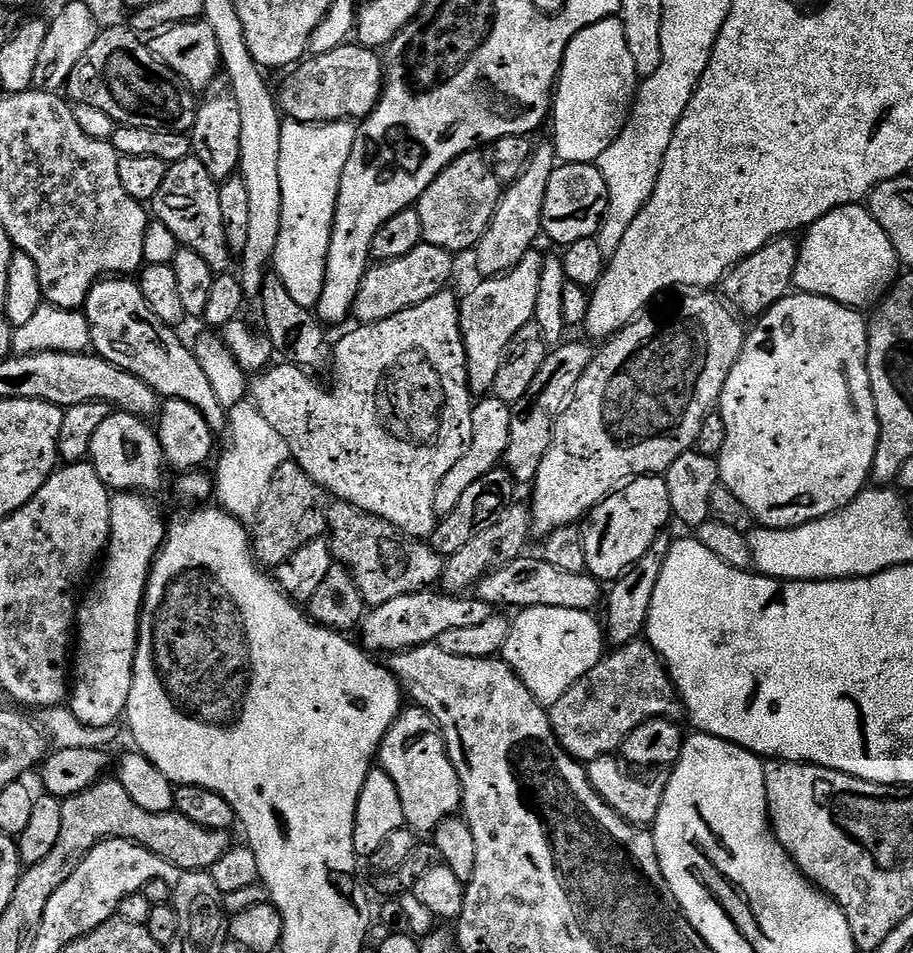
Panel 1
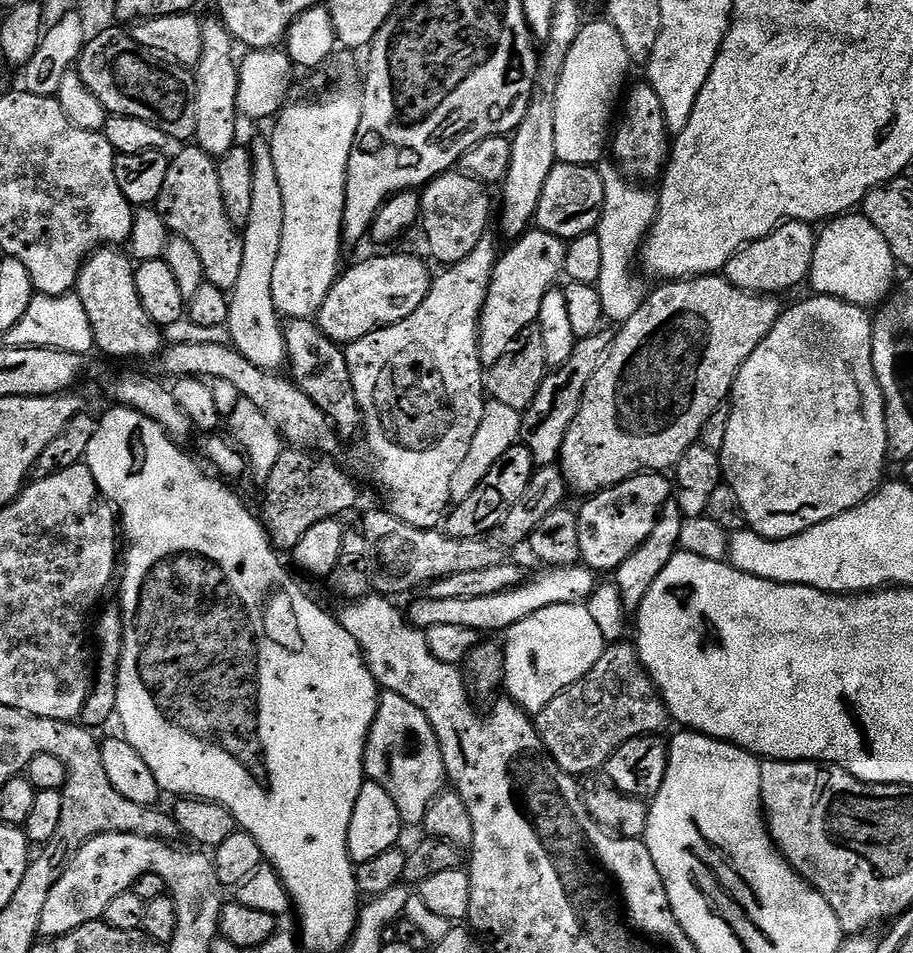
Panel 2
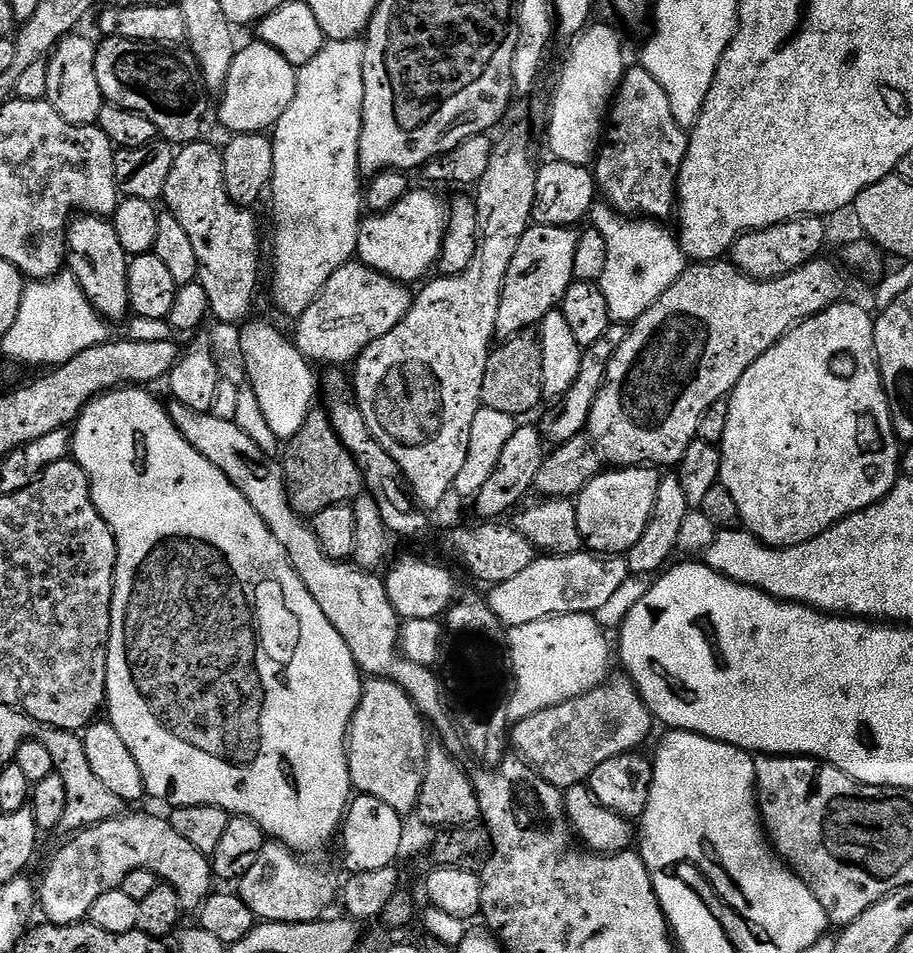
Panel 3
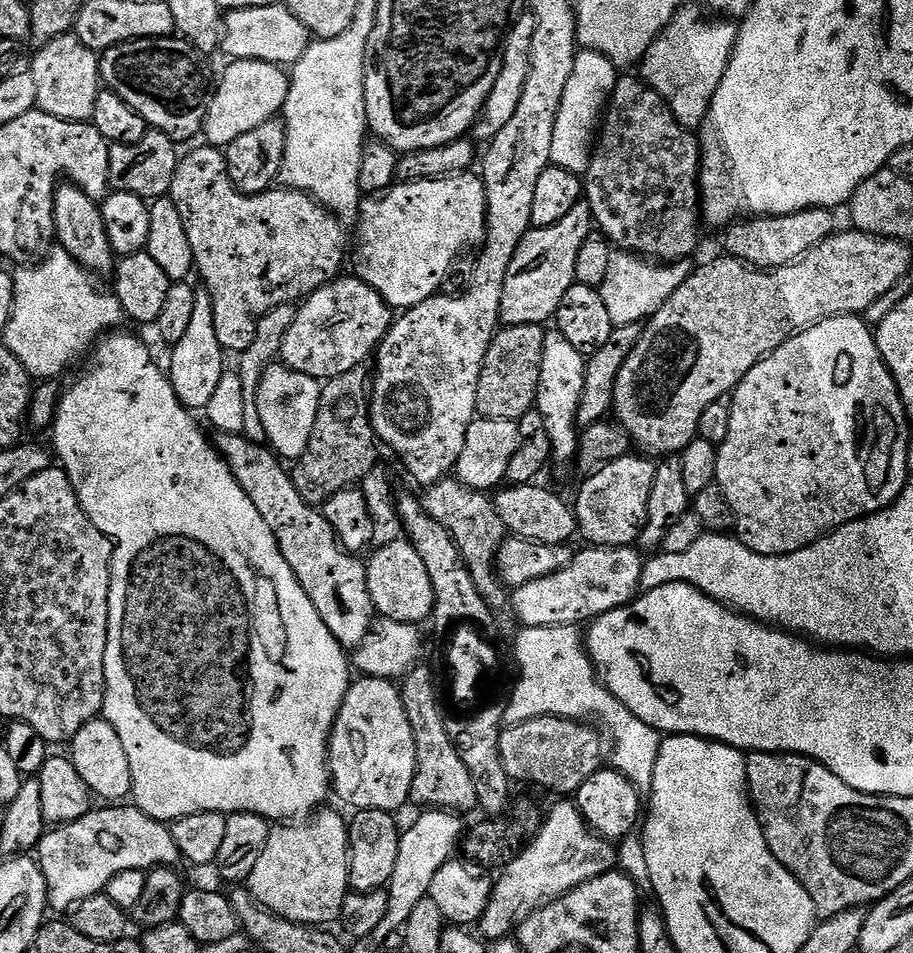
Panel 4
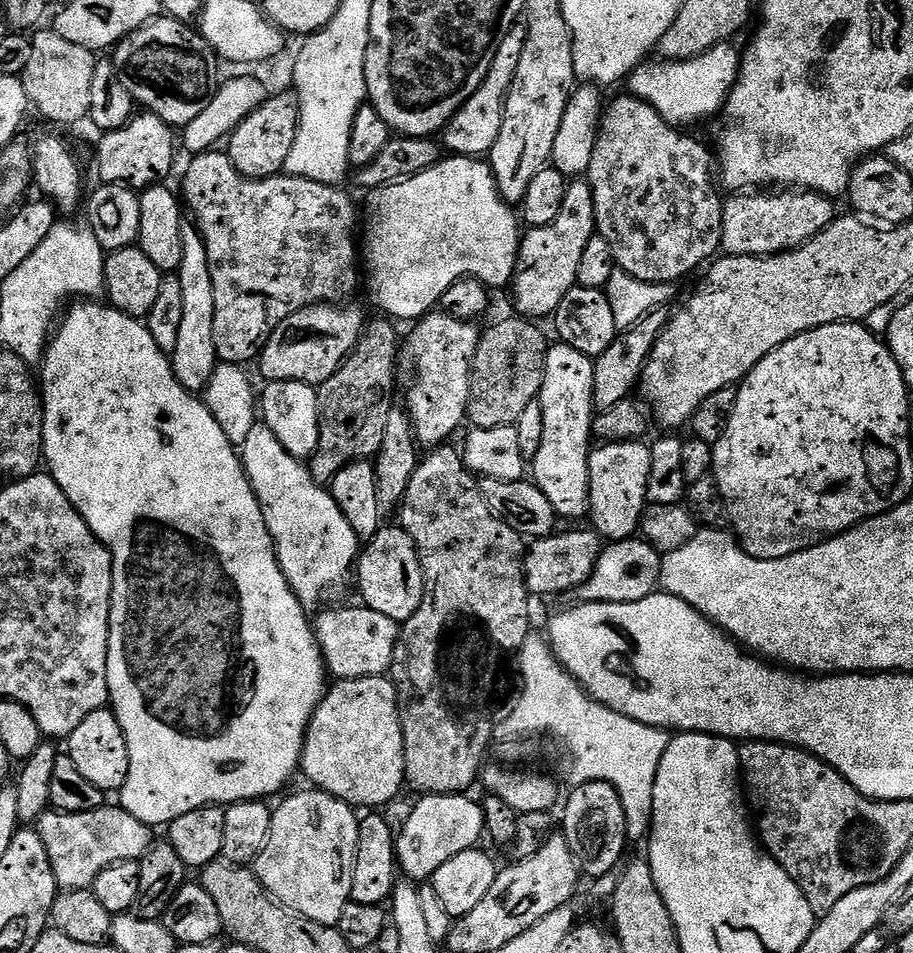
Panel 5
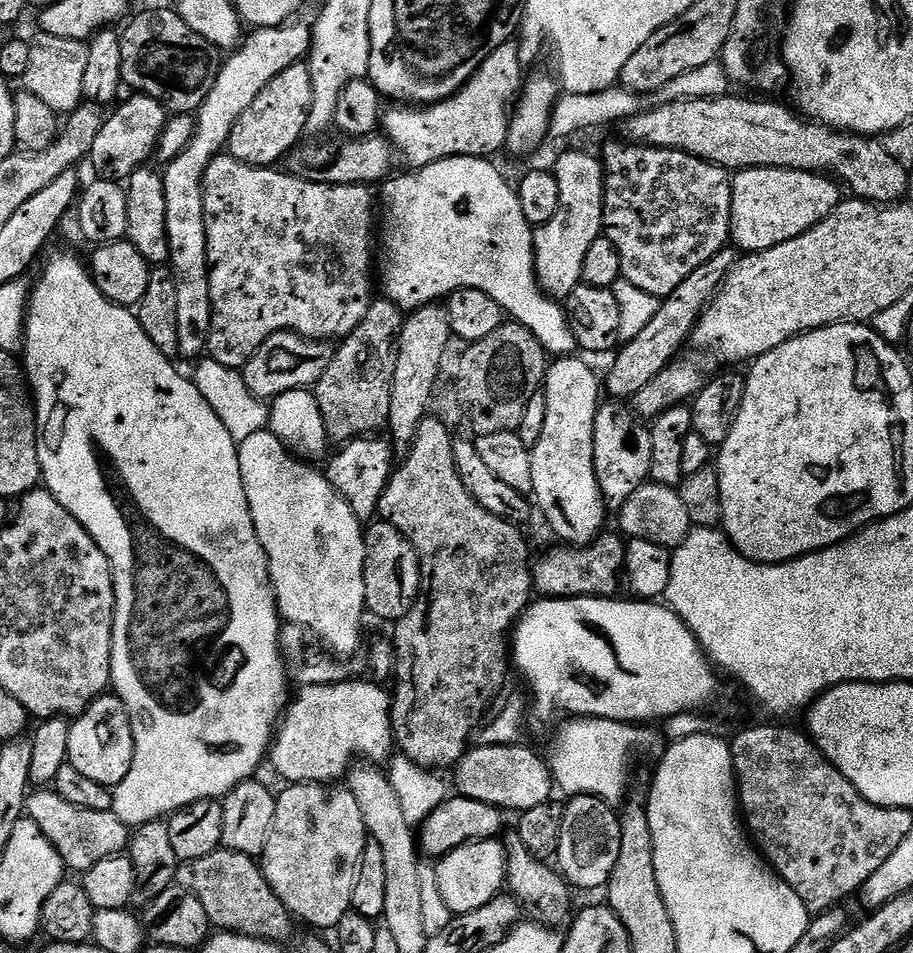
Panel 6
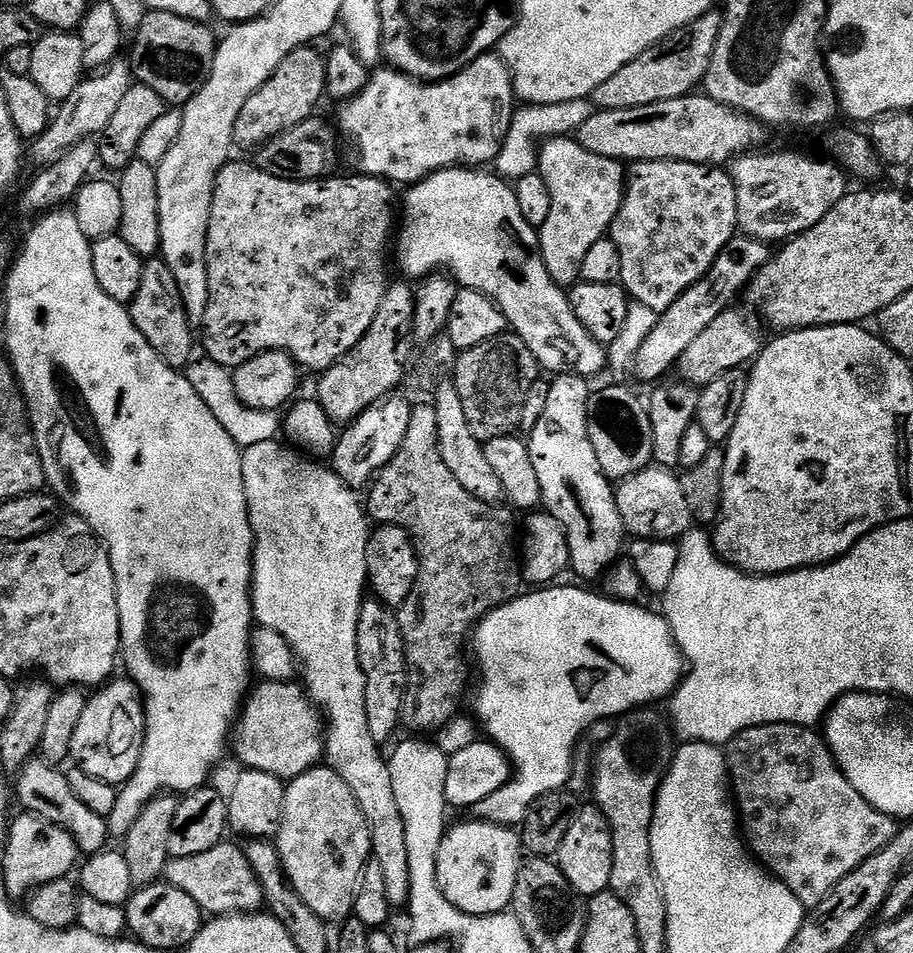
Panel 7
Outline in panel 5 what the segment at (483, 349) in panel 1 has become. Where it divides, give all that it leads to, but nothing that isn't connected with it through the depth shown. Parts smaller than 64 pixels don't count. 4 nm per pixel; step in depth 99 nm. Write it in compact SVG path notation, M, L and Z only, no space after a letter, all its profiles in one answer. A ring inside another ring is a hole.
M576 178L568 185L568 193L564 199L562 210L554 222L545 228L528 228L523 233L520 241L520 253L516 259L516 274L512 278L510 293L516 299L516 308L521 317L533 322L543 321L543 316L551 317L558 310L562 298L577 287L578 262L582 258L582 250L586 250L586 242L590 242L592 236L597 235L596 215L594 214L594 194L587 179Z

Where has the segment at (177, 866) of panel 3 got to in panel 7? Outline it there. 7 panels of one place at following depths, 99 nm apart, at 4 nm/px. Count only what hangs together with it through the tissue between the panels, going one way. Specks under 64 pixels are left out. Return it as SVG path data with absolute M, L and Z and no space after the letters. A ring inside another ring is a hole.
M33 758L20 769L14 780L14 796L20 799L20 804L25 813L39 816L42 820L48 820L59 828L65 828L72 836L72 841L77 849L84 854L95 854L105 851L107 840L110 840L107 819L94 810L89 810L74 798L70 790L70 782L67 775L59 767L53 766L43 758Z

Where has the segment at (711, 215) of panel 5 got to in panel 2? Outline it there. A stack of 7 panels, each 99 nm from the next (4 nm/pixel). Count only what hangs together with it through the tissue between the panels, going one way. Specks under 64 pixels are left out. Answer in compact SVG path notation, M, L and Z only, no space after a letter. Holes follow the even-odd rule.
M640 82L631 88L632 85L627 89L622 100L624 113L621 116L619 113L618 123L610 140L610 156L618 165L625 180L652 182L648 180L655 181L663 173L670 155L670 133L666 114L662 106L662 98L654 94L654 90L647 82Z

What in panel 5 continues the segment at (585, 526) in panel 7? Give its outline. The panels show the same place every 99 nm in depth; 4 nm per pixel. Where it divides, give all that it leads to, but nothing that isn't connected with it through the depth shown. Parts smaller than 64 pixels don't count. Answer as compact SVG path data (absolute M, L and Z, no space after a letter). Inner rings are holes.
M563 342L551 345L546 354L546 370L542 390L538 397L542 406L542 446L530 462L531 479L540 487L542 494L550 498L557 517L568 520L584 520L588 515L588 454L594 444L592 422L594 419L594 370L593 357L574 350L574 346Z

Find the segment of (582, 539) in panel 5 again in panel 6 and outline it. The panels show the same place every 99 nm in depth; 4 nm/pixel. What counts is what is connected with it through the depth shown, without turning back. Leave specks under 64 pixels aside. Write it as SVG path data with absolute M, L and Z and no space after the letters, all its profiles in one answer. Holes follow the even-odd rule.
M605 531L592 544L583 546L559 546L552 548L540 561L535 561L532 582L535 591L544 598L571 598L574 596L599 596L612 598L622 588L625 579L624 553L626 540L623 535L615 536Z

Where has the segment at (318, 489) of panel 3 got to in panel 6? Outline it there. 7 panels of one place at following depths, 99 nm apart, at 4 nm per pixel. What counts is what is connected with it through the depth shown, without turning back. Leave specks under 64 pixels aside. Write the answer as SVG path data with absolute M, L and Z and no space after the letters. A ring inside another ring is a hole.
M373 299L366 318L335 349L326 374L322 374L314 389L329 441L337 440L337 445L343 446L349 440L379 433L387 425L394 366L398 366L400 331L405 319L405 313L393 300Z

